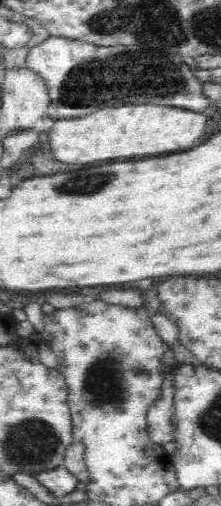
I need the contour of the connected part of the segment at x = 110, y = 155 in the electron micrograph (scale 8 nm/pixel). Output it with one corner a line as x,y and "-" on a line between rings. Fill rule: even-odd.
145,103
99,109
81,118
57,120
49,130
49,148
61,164
95,164
95,162
119,162
141,160
173,152
185,152
193,148
193,142
203,134
203,113
188,111
175,106
159,106

